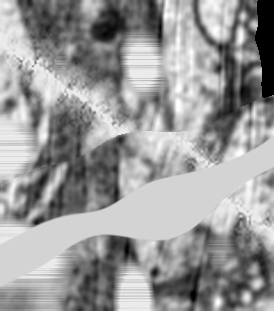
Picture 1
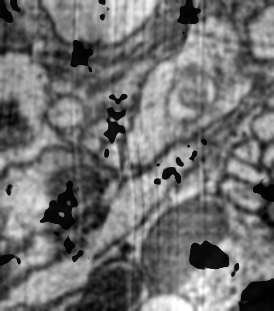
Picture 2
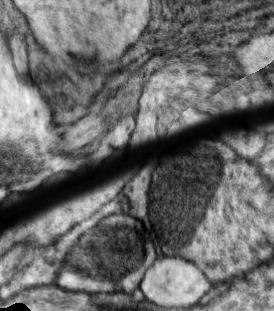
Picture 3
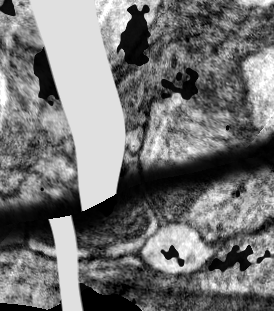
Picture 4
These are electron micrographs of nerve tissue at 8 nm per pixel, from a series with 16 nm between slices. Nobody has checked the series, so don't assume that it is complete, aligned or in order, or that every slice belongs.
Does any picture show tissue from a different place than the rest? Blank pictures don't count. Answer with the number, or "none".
1

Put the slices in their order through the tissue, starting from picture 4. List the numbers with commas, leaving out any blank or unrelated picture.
4, 3, 2

